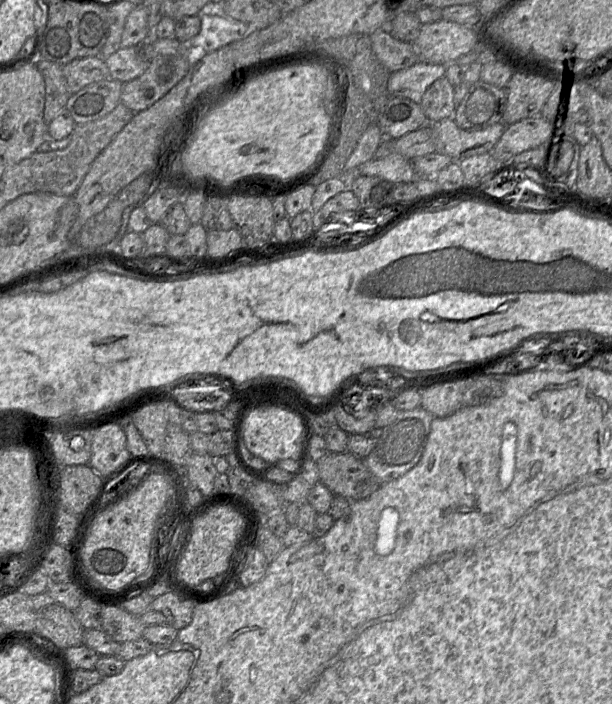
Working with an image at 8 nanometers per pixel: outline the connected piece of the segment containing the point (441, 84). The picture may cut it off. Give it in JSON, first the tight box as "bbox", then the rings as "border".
{"bbox":[419,77,455,123],"border":[[[442,77],[425,91],[419,104],[428,123],[452,117],[455,110],[454,88],[445,77]]]}

